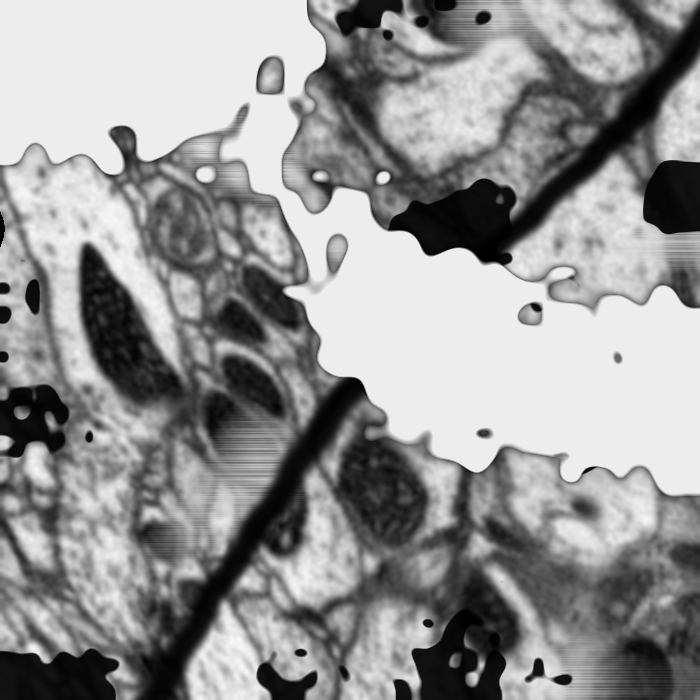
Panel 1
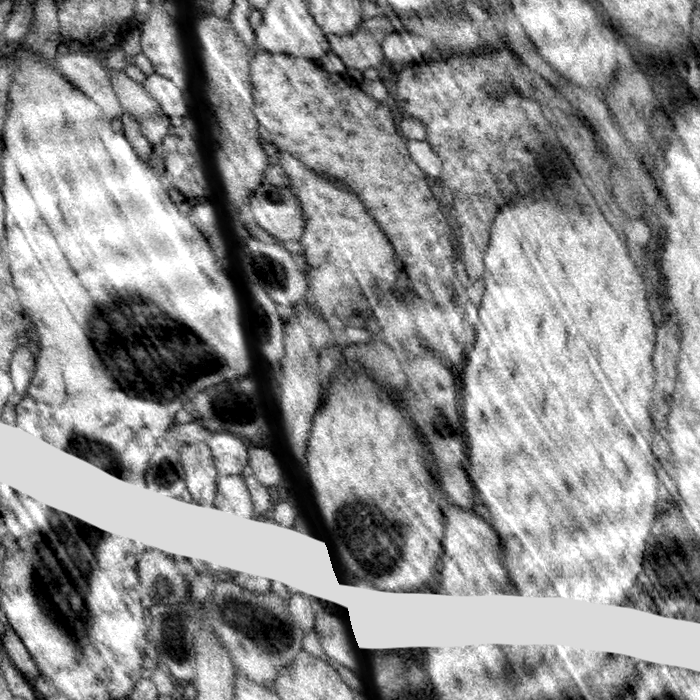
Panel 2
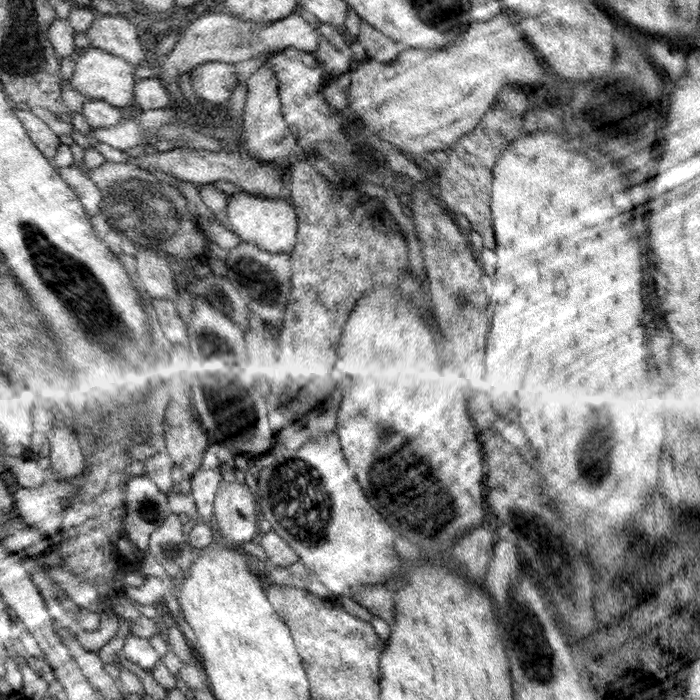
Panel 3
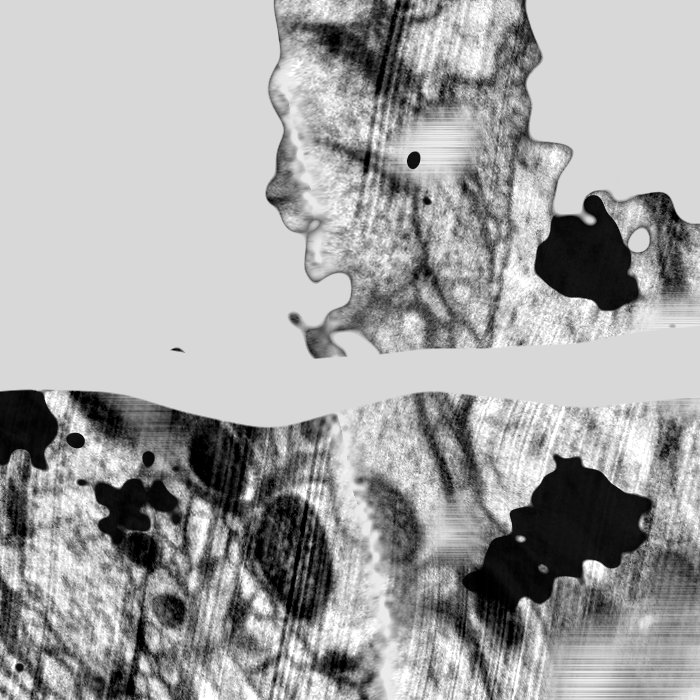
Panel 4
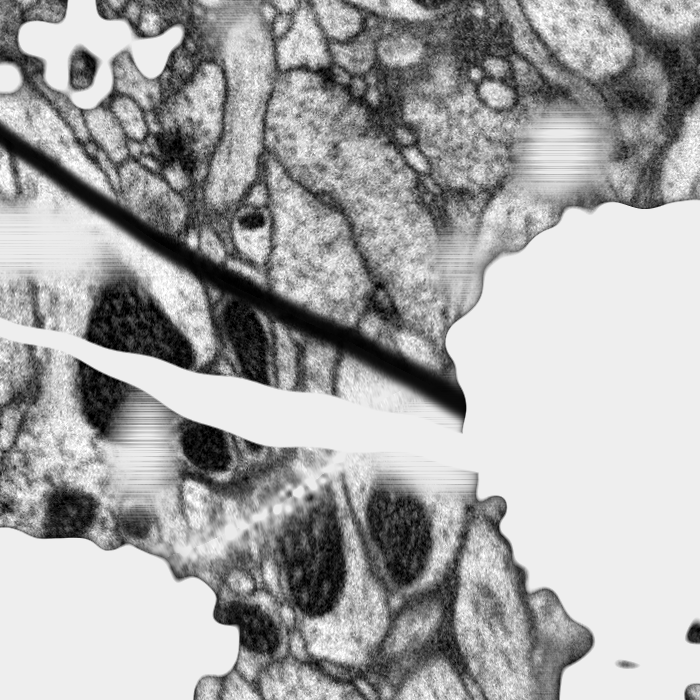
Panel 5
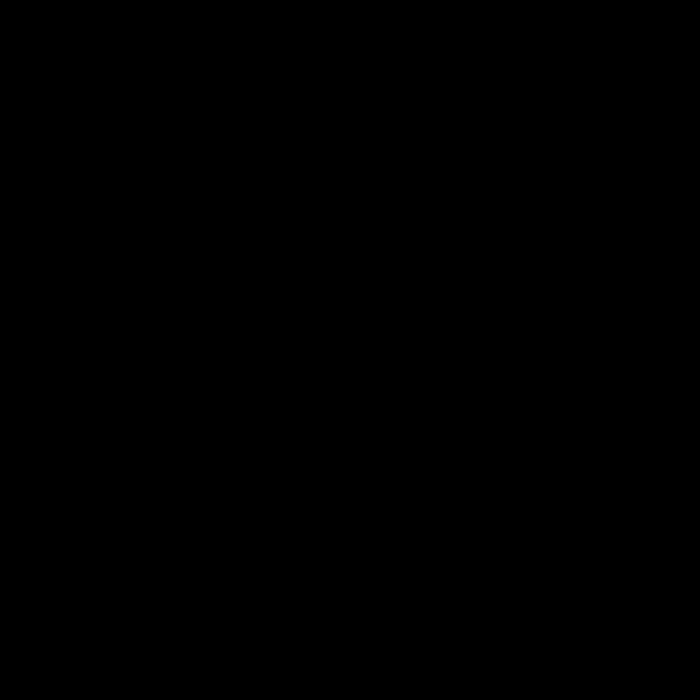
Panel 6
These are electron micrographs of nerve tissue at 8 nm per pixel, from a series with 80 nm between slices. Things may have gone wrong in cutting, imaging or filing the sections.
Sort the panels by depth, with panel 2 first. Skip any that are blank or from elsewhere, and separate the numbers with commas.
2, 5, 4, 1, 3

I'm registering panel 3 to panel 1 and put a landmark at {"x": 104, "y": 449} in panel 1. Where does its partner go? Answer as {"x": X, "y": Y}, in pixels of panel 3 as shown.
{"x": 118, "y": 425}

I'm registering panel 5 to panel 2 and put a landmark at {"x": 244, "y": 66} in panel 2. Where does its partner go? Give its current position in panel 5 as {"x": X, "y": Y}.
{"x": 267, "y": 79}

